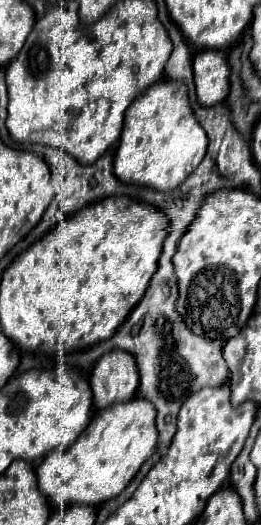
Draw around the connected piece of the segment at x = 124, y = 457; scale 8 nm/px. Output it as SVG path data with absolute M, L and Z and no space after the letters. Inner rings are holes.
M134 396L128 402L118 402L98 410L88 428L70 448L62 452L54 450L42 460L36 470L38 488L42 488L42 494L58 507L72 504L100 506L118 496L140 466L154 454L158 442L154 418L154 406L142 396Z

